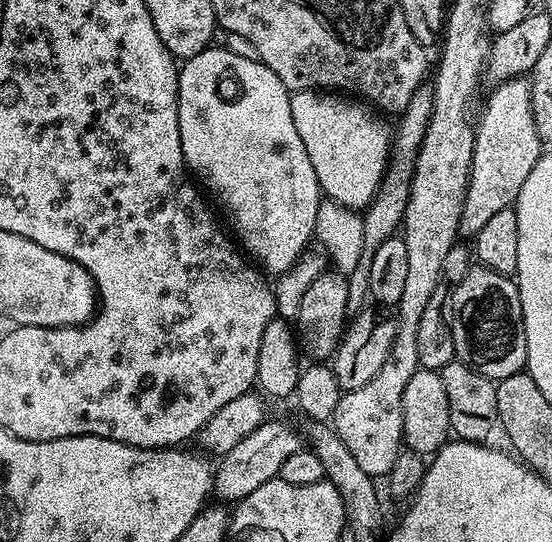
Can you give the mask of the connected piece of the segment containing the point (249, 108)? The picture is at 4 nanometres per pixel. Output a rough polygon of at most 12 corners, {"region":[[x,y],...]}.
{"region":[[211,46],[178,73],[186,167],[283,274],[316,236],[291,89]]}

